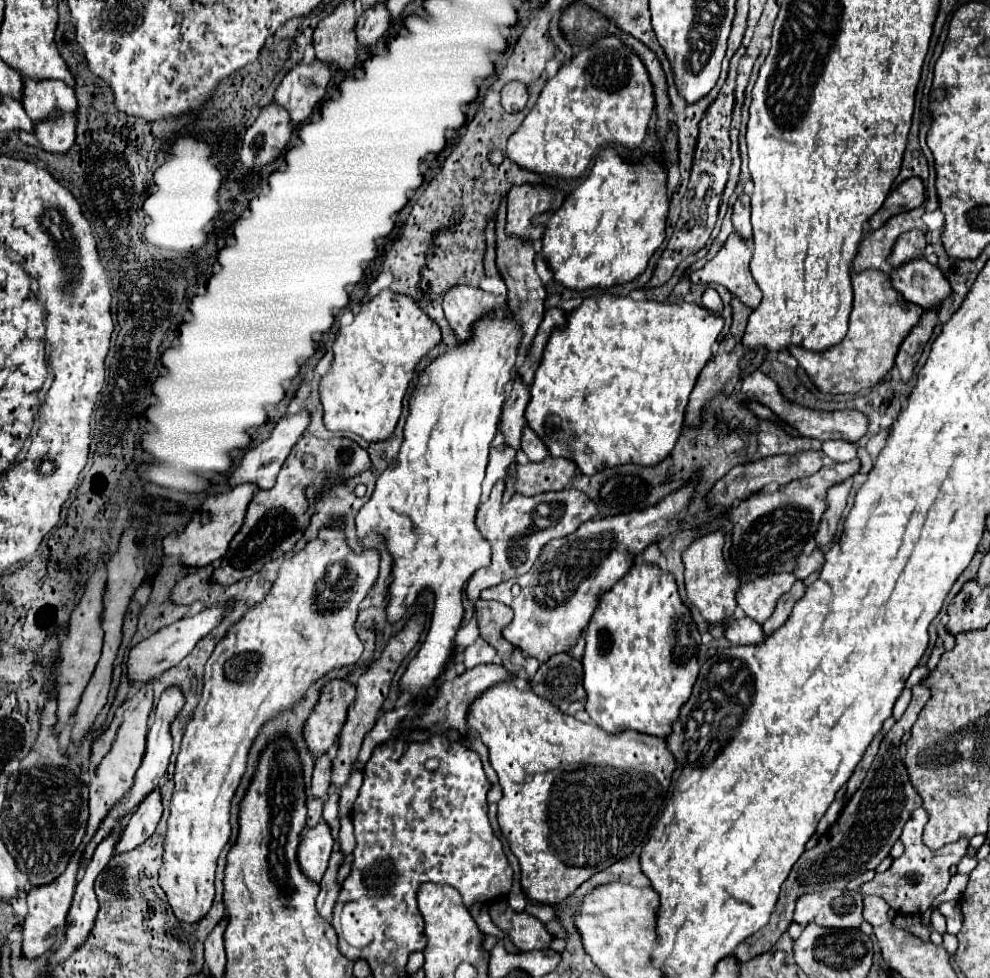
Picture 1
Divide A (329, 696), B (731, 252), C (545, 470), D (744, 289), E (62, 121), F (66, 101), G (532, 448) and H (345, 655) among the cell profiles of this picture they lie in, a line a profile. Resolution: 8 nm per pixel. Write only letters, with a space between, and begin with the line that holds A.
A
B D
C
E
F
G
H

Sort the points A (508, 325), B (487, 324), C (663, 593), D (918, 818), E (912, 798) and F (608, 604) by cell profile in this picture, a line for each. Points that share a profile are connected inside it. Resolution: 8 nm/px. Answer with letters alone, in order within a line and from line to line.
A B
C F
D
E

